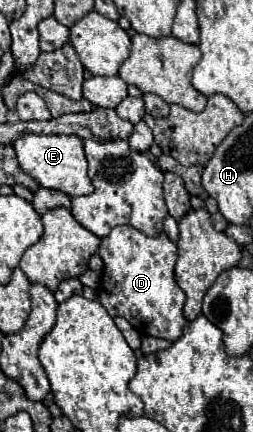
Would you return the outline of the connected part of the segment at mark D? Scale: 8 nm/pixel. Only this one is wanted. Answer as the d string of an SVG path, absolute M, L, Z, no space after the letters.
M119 225L115 227L107 237L101 239L99 255L103 259L103 277L101 277L101 289L99 289L99 303L107 309L111 317L125 317L141 335L153 335L169 341L177 341L181 337L181 329L187 323L183 317L183 305L185 305L185 293L175 283L175 261L177 261L177 245L169 241L165 233L157 237L149 237L131 225Z

